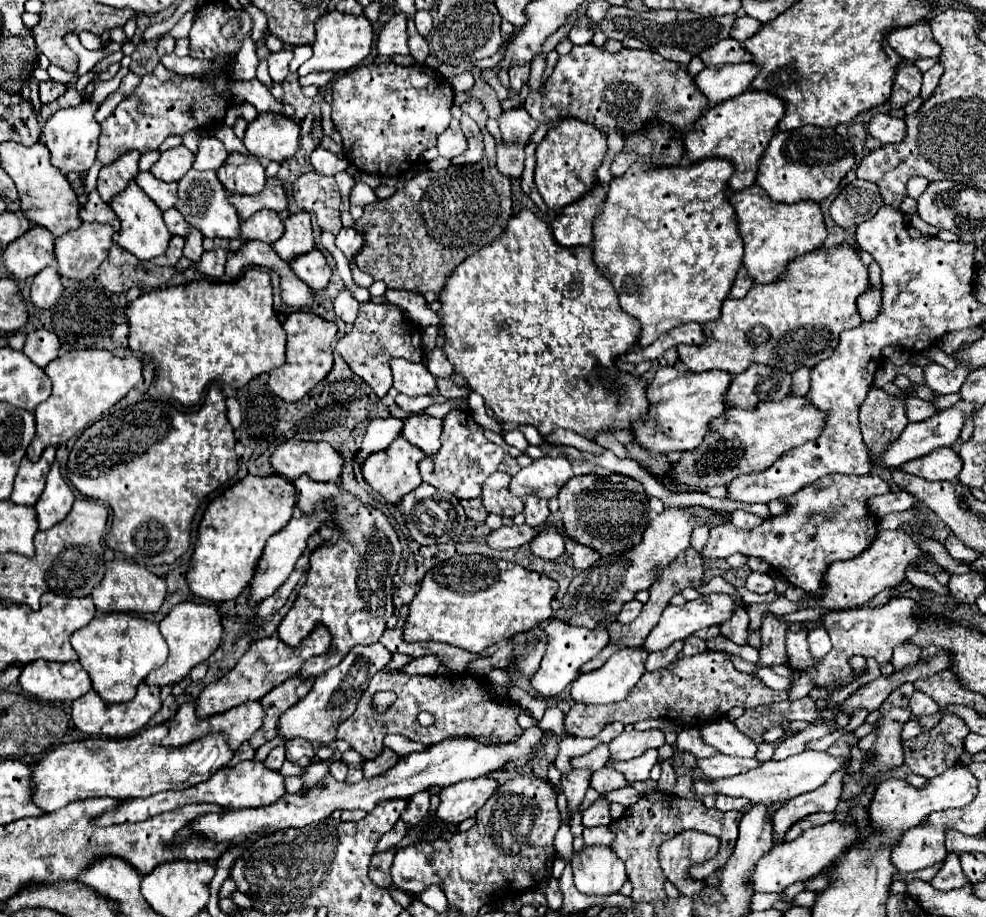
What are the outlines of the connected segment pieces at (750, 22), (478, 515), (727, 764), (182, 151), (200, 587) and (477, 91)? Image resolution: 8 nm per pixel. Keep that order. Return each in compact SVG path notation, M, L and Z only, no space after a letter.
M742 16L742 18L736 18L736 24L734 24L730 36L736 38L736 40L740 40L740 42L744 42L750 36L754 36L760 30L760 26L762 26L762 22L754 20L750 16Z
M480 498L460 500L460 504L462 504L462 508L464 508L464 512L466 512L466 516L468 516L470 520L474 520L474 522L484 522L484 520L486 520L488 512L486 512L486 508L482 506L482 500L480 500Z
M714 756L714 758L704 758L698 760L698 768L706 778L726 778L726 776L738 776L748 772L750 768L758 768L762 762L752 758L730 758L730 756Z
M182 144L162 152L160 160L152 166L152 174L164 182L178 182L194 164L194 154Z
M246 476L238 480L234 486L224 490L218 498L214 498L204 518L198 526L198 538L194 546L194 554L186 572L186 582L190 590L206 600L224 602L236 598L250 576L254 574L254 564L262 554L266 540L280 532L290 520L296 504L296 490L282 476Z
M477 67L472 70L472 74L475 77L475 84L468 94L474 96L474 98L478 98L478 100L484 104L484 108L490 108L490 118L498 120L504 110L502 110L502 106L500 106L500 100L496 98L496 92L482 80L481 71L482 70Z

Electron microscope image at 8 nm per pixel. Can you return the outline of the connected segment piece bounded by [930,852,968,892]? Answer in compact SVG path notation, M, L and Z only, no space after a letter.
M948 852L946 860L944 860L944 866L942 866L942 868L938 870L938 874L930 880L930 884L932 884L936 890L940 890L940 892L968 886L968 878L964 876L964 872L962 872L962 868L960 868L960 856L954 854L954 852Z

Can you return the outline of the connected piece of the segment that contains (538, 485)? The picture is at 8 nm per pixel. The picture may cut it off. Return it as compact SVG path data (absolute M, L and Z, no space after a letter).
M544 456L534 460L528 468L522 468L512 476L510 492L514 496L538 496L538 498L554 498L558 490L572 478L572 468L568 458L564 456Z

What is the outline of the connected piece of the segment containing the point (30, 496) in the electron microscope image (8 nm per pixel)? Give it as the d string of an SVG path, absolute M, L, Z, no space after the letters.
M46 448L46 452L42 452L38 462L30 462L28 458L22 460L14 480L14 492L10 496L14 504L20 504L20 506L36 504L36 500L44 490L46 474L54 462L54 454L56 454L56 448Z

